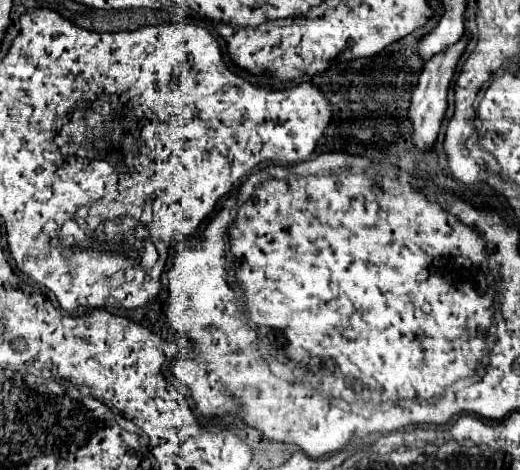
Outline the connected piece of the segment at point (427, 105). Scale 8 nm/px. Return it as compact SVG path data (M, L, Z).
M466 30L462 40L448 46L448 50L444 50L444 54L436 54L436 58L428 60L424 64L424 70L420 74L420 80L418 80L418 86L416 90L412 92L412 104L410 104L410 122L414 126L414 144L426 152L430 148L430 144L434 144L436 136L438 136L438 130L440 130L440 124L444 120L444 112L446 112L446 96L448 96L448 88L450 88L450 82L452 82L452 76L454 76L454 70L456 70L456 64L460 60L460 56L464 54L464 48L470 40L470 32Z

